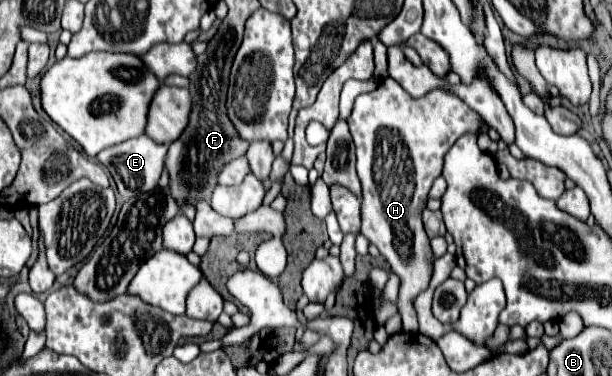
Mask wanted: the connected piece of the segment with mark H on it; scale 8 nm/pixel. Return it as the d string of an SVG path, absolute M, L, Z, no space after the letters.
M391 77L383 79L375 91L359 95L349 115L349 131L357 147L357 175L361 181L361 233L401 277L397 307L403 317L403 331L407 333L417 333L413 299L427 289L433 271L429 237L421 221L429 189L441 175L443 157L451 145L463 131L475 131L481 123L481 117L455 95L435 89L413 99Z

